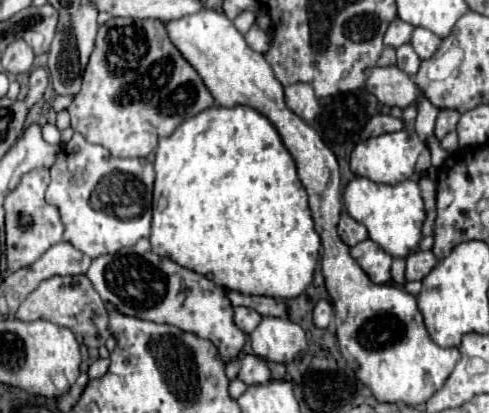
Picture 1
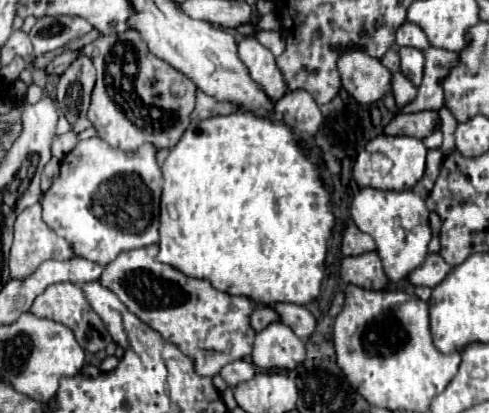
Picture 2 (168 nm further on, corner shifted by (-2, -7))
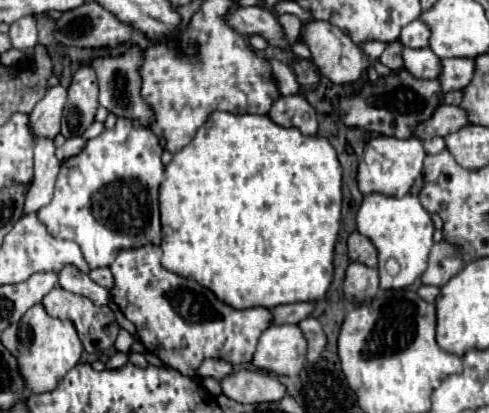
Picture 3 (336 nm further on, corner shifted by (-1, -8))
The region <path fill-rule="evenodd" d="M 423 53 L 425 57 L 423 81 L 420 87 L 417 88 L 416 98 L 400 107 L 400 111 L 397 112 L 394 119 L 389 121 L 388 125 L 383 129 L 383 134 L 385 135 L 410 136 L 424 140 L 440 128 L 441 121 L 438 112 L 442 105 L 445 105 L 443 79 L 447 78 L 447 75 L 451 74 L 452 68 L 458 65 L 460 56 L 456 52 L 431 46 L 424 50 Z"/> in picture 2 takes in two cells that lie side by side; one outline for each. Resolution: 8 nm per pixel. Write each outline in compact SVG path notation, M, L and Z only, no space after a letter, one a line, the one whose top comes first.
M429 46L423 53L425 65L422 84L417 88L416 98L400 107L400 111L406 114L426 110L439 111L445 105L443 79L451 74L452 68L460 61L458 53L446 49Z
M426 110L416 113L397 112L392 121L383 129L383 134L390 136L410 136L424 140L434 131L439 130L440 115L439 111Z

